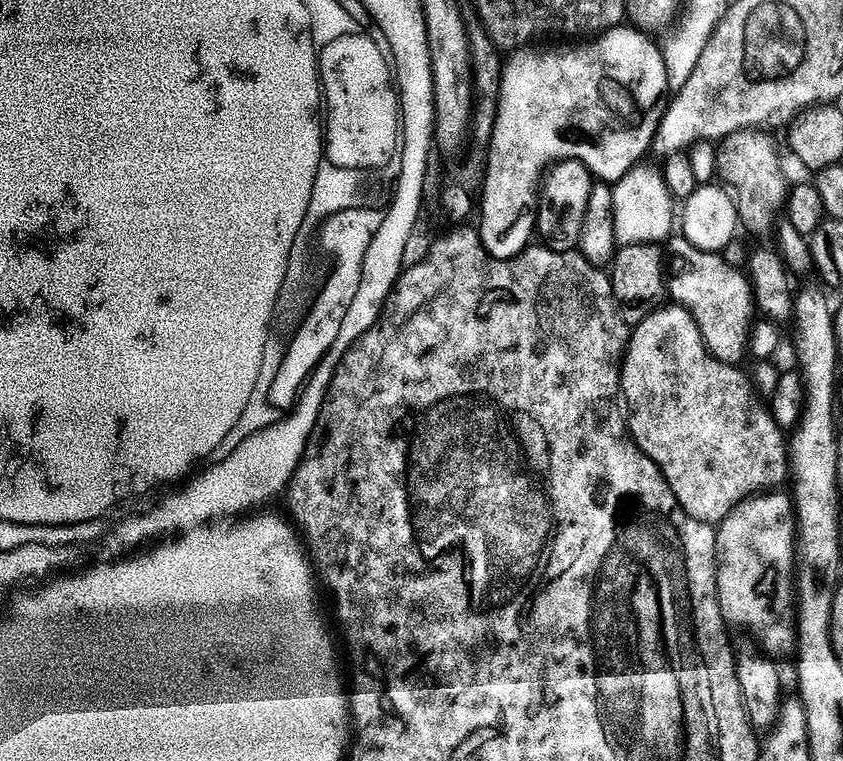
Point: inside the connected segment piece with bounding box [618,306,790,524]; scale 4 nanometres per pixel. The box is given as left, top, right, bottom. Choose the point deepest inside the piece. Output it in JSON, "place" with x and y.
{"place":[694,416]}

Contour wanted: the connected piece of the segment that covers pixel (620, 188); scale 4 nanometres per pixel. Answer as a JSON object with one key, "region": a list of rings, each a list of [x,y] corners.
{"region":[[[639,166],[629,169],[613,187],[614,232],[621,245],[658,244],[656,242],[666,240],[673,233],[672,224],[676,222],[667,184],[656,169]]]}

